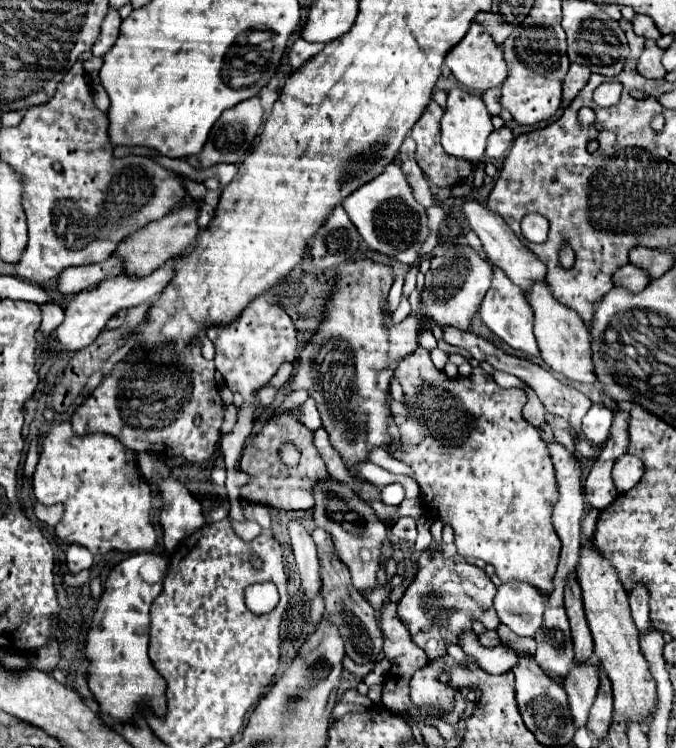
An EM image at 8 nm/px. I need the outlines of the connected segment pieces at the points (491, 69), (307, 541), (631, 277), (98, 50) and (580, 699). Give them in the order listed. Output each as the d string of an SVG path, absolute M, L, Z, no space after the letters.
M473 23L469 33L459 41L459 45L455 45L447 57L445 57L445 63L449 65L449 69L453 71L455 79L469 87L471 91L475 91L477 95L485 93L487 89L493 89L493 87L501 87L507 79L507 65L505 65L505 59L503 59L503 51L495 45L495 41L485 33L483 25L479 23Z
M291 523L289 527L289 537L291 537L291 549L303 579L303 589L309 599L313 599L319 589L321 589L321 575L319 575L319 559L317 559L317 549L315 541L307 533L303 525Z
M627 263L623 265L621 269L617 269L617 273L613 275L613 283L617 287L625 287L633 293L639 293L641 289L645 289L645 285L649 285L649 273L643 271L641 267L633 265L633 263Z
M109 9L109 13L105 15L105 21L101 23L101 33L99 33L99 39L95 41L91 53L95 57L103 57L111 47L113 43L117 41L119 37L119 25L121 25L121 17L119 17L119 11L115 9Z
M583 661L581 665L573 665L569 677L563 683L569 695L569 707L577 727L585 727L589 717L589 709L593 705L593 697L599 689L599 661Z

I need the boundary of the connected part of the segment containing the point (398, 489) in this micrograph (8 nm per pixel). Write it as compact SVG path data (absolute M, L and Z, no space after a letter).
M391 483L381 489L381 499L385 505L399 505L405 499L405 489L401 483Z

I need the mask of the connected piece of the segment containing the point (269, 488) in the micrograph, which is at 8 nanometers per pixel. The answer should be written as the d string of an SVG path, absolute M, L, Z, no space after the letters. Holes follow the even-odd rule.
M297 409L291 413L271 417L267 425L263 425L261 433L255 435L249 445L243 449L239 469L249 475L250 480L241 490L241 497L249 502L262 503L278 511L309 511L313 509L313 485L317 481L327 479L327 469L313 445L313 431L297 421ZM283 445L295 445L301 453L301 461L297 467L287 467L281 461Z

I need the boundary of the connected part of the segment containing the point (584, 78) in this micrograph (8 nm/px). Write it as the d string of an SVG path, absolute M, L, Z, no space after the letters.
M571 63L569 73L567 73L565 81L563 81L563 101L565 103L571 103L575 99L575 95L587 85L589 75L591 75L591 71L585 69L585 65Z

